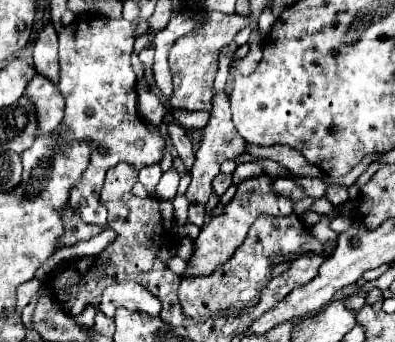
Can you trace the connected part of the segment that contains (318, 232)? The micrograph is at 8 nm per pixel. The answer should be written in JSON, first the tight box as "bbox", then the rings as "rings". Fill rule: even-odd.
{"bbox":[309,216,339,246],"rings":[[[325,216],[325,218],[323,218],[319,224],[315,224],[313,228],[309,228],[311,236],[313,236],[313,238],[317,238],[317,240],[321,242],[321,246],[325,246],[327,242],[337,240],[337,236],[339,236],[337,232],[333,232],[333,230],[329,228],[329,222],[331,222],[331,220]]]}

